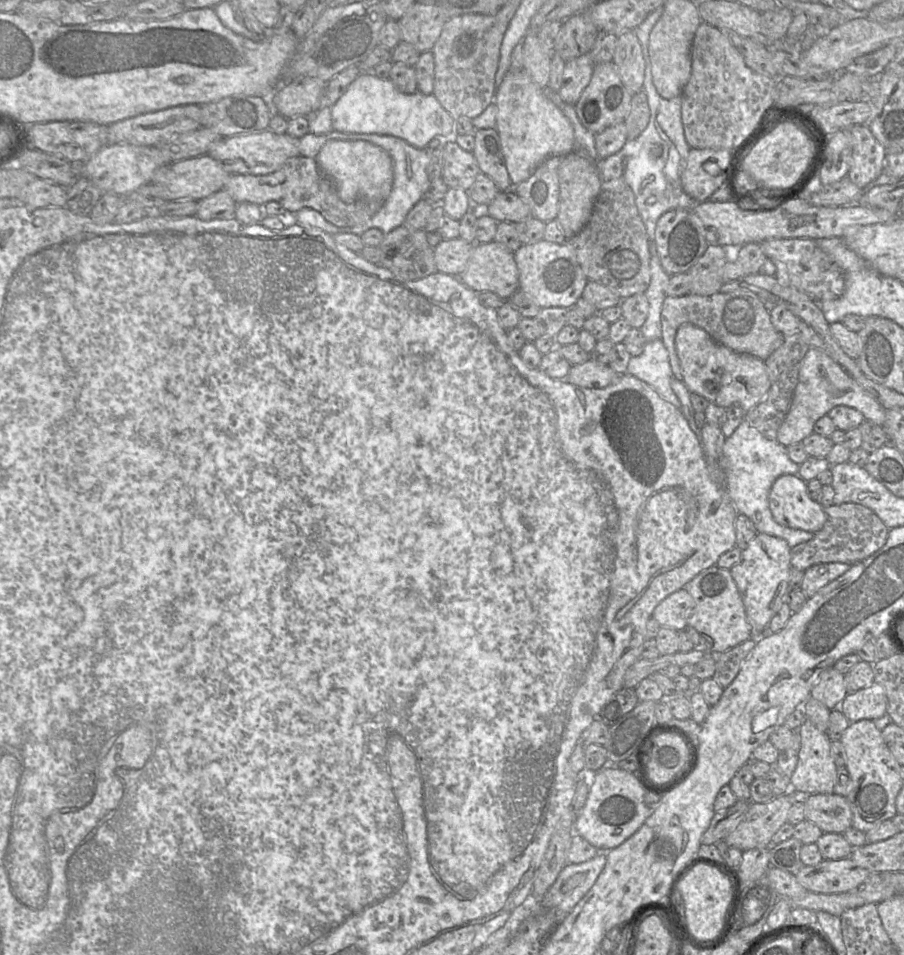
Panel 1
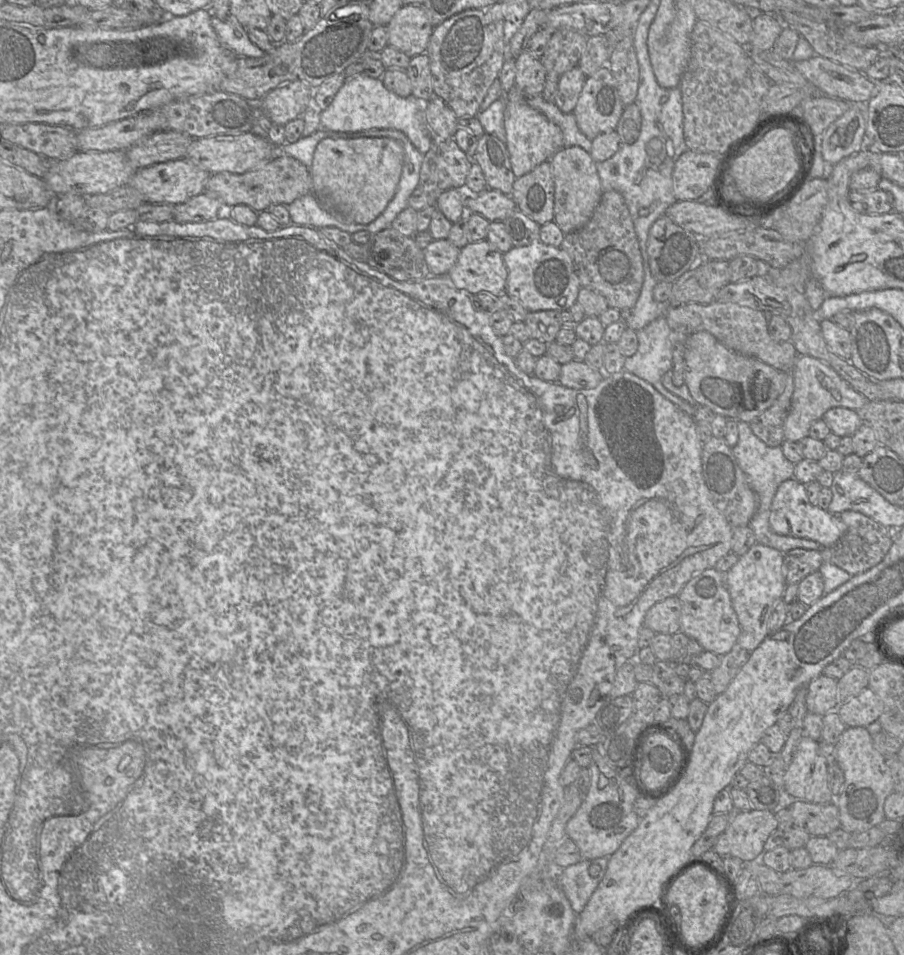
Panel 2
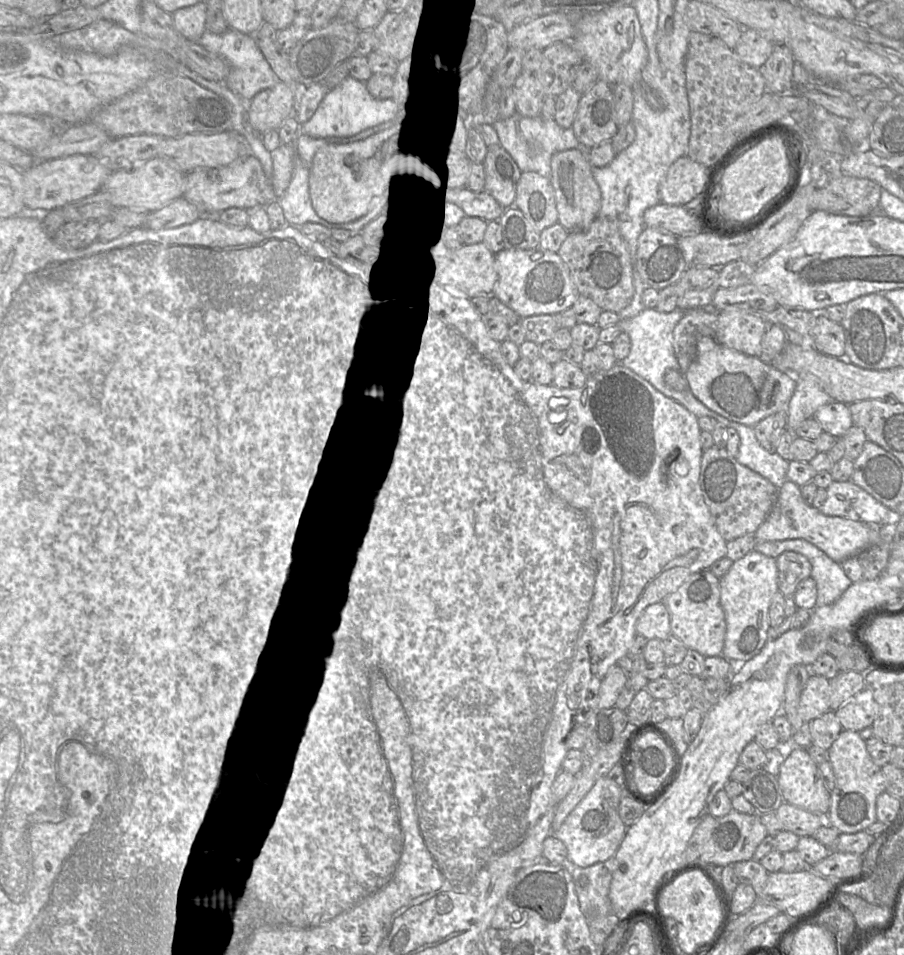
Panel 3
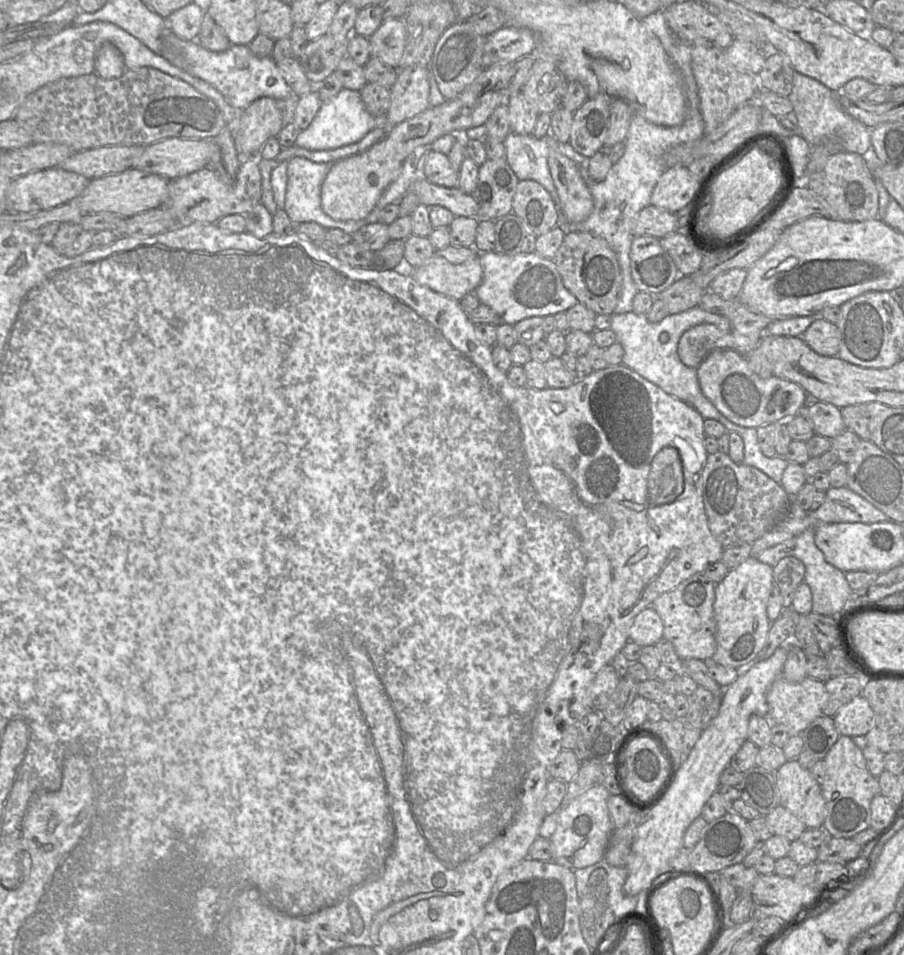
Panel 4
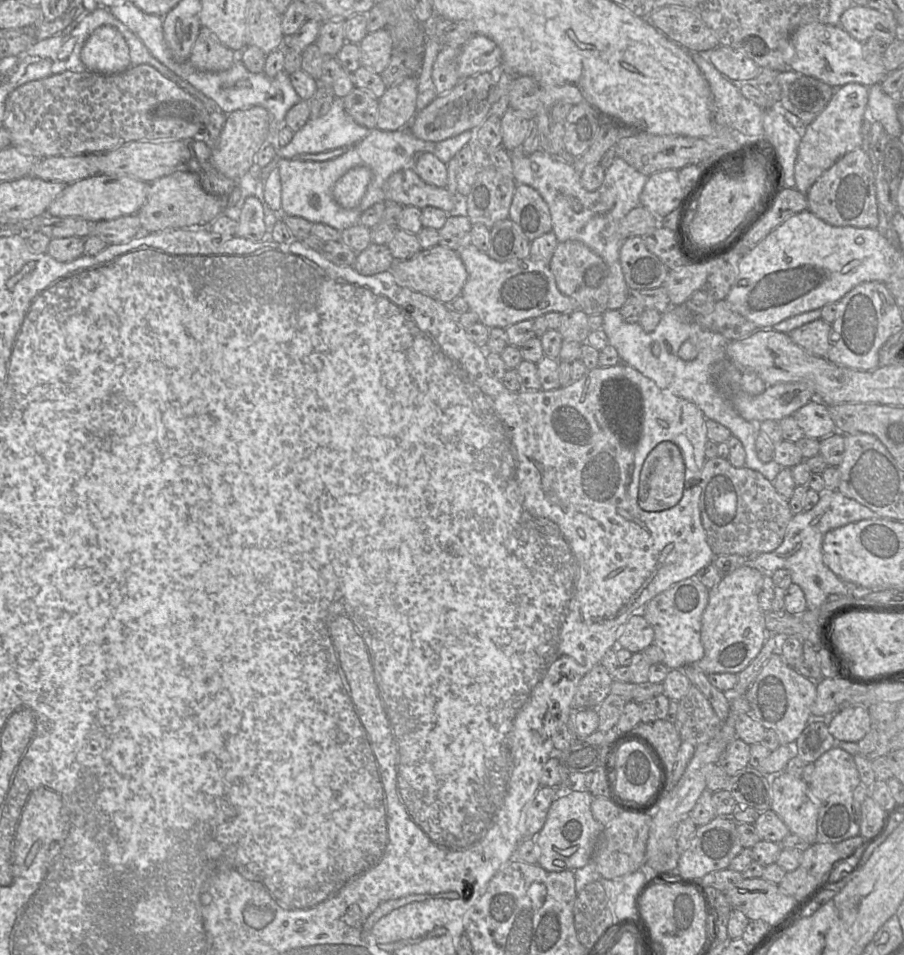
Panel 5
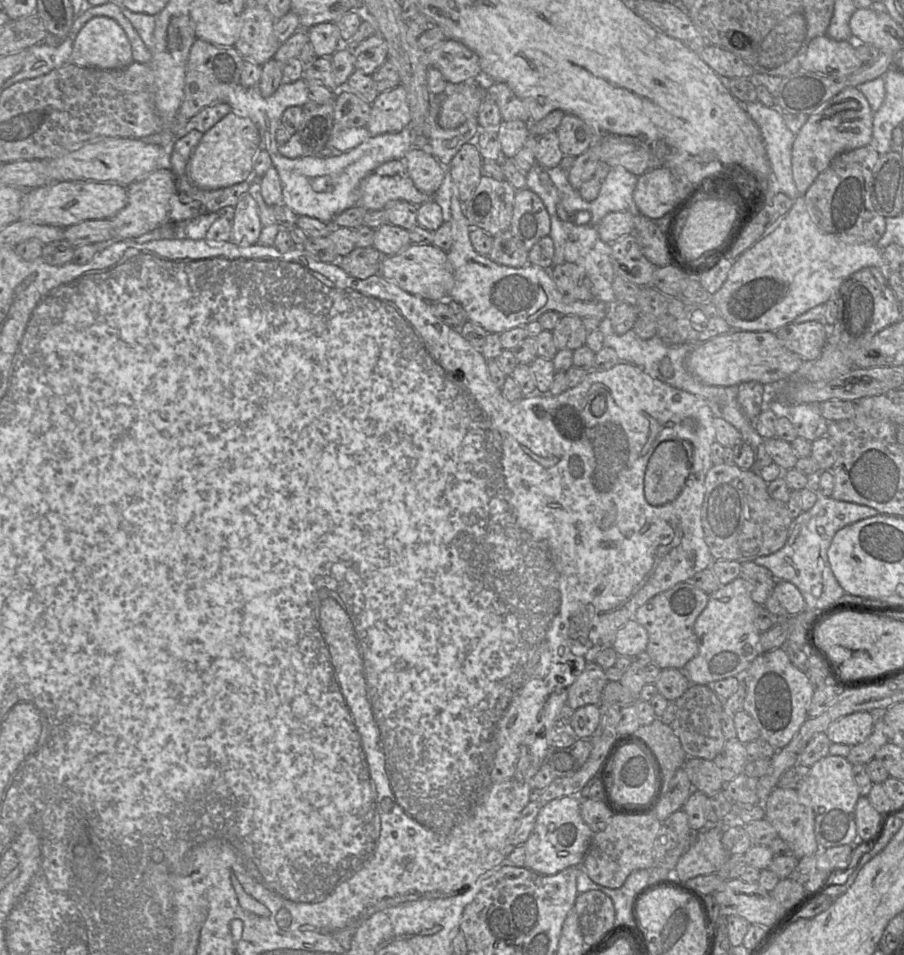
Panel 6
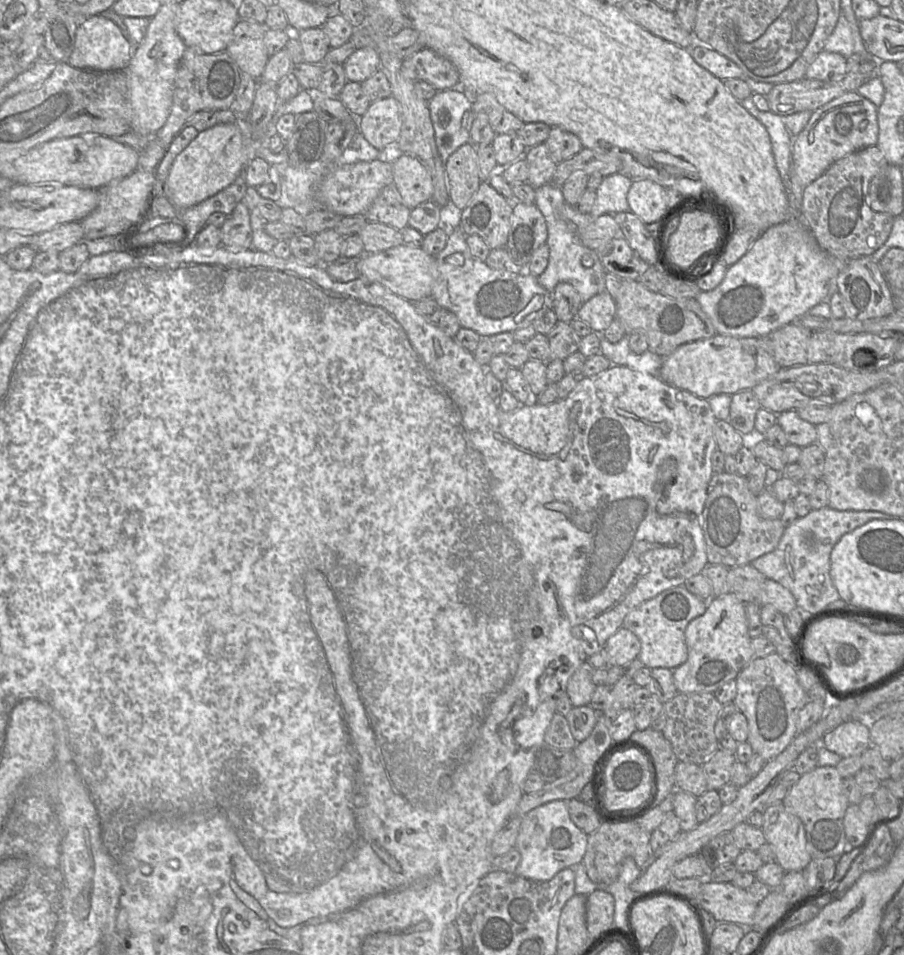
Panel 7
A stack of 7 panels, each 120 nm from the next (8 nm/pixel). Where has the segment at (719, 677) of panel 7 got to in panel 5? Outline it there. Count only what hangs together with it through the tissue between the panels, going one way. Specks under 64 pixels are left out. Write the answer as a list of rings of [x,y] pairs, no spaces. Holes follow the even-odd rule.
[[[743,565],[733,573],[723,577],[721,582],[710,590],[708,605],[702,617],[701,641],[703,643],[704,657],[691,665],[695,665],[704,673],[734,673],[742,672],[760,653],[766,639],[764,612],[759,604],[765,572],[761,568]]]

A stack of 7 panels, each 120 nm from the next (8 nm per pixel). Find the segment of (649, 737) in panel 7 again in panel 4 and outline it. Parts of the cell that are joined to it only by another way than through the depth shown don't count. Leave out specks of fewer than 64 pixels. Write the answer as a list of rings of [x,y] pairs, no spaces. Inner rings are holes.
[[[662,719],[657,722],[646,720],[640,728],[655,734],[661,740],[671,757],[675,770],[678,771],[682,764],[683,720]]]

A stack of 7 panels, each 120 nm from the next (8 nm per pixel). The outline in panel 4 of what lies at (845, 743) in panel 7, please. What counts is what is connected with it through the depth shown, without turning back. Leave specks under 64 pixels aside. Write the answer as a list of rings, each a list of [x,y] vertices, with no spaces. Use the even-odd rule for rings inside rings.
[[[859,695],[842,706],[833,719],[840,735],[864,736],[873,727],[874,711],[868,700],[863,695]]]

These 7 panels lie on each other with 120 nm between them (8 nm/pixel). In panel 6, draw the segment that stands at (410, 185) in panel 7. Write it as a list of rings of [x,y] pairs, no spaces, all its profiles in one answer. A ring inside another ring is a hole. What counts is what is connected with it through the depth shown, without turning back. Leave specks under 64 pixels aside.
[[[412,147],[403,158],[408,174],[415,187],[428,195],[433,195],[440,187],[445,168],[437,159],[424,150]]]

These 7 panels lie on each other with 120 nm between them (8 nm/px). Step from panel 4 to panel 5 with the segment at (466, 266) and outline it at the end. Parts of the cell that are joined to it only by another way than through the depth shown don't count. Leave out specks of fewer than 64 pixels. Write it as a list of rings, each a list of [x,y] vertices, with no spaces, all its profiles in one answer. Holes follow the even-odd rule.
[[[442,245],[422,249],[413,257],[395,261],[390,271],[398,284],[450,305],[462,293],[468,274],[457,251]]]

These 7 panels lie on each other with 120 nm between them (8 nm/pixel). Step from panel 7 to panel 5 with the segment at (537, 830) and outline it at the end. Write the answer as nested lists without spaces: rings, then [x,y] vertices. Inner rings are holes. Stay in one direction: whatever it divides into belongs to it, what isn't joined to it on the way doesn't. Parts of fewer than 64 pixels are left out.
[[[571,791],[567,795],[557,795],[552,801],[545,823],[541,830],[533,837],[540,848],[540,857],[537,864],[549,872],[574,871],[587,865],[595,849],[602,826],[592,815],[591,802],[593,796],[589,791]]]

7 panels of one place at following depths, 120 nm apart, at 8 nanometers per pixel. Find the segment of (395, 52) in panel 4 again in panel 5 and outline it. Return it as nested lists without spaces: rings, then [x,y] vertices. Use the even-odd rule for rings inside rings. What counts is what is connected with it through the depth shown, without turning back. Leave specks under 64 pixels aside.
[[[386,28],[368,33],[358,45],[362,66],[377,74],[386,69],[393,52],[392,38]]]

